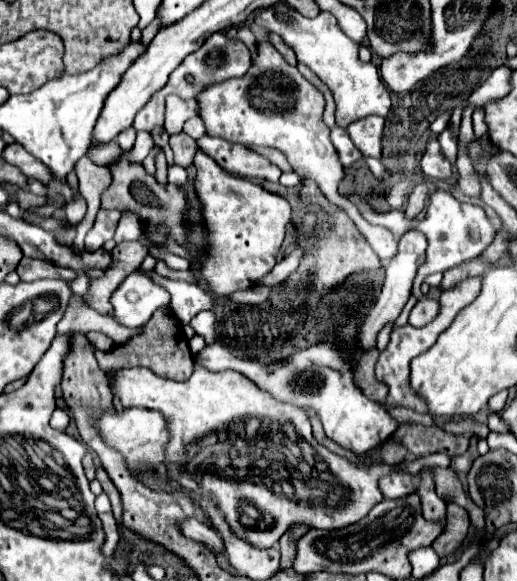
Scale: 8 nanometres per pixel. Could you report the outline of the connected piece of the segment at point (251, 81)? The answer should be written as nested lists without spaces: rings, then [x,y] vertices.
[[[266,36],[260,38],[256,58],[246,76],[224,80],[206,88],[198,96],[198,104],[208,136],[220,136],[242,146],[254,144],[278,148],[280,152],[284,152],[294,172],[300,178],[314,180],[332,204],[346,210],[358,229],[360,226],[369,226],[353,203],[338,196],[342,164],[338,158],[338,150],[330,140],[330,130],[322,122],[324,96],[298,72],[298,68],[290,66],[272,48]]]

